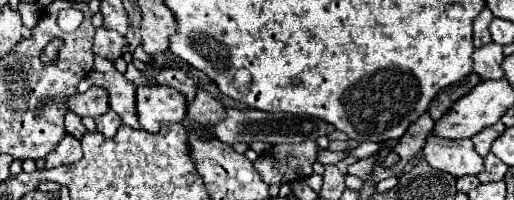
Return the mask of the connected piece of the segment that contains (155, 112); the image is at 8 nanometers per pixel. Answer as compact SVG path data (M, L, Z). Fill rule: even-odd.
M147 85L139 87L135 95L135 109L139 125L157 133L161 123L181 123L187 113L185 95L167 85Z

